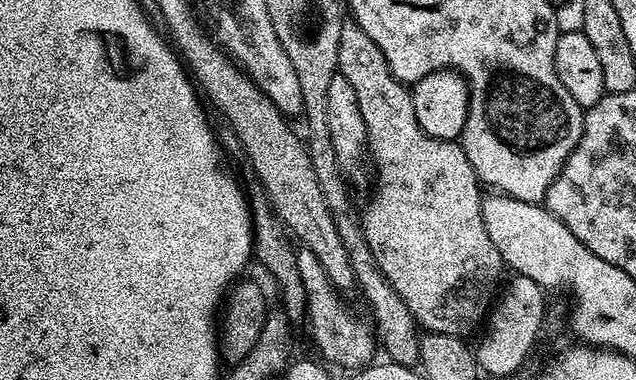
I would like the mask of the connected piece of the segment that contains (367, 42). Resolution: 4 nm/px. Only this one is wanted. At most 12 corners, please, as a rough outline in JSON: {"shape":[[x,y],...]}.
{"shape":[[342,24],[377,195],[375,264],[422,331],[482,325],[503,282],[460,141],[419,128]]}

